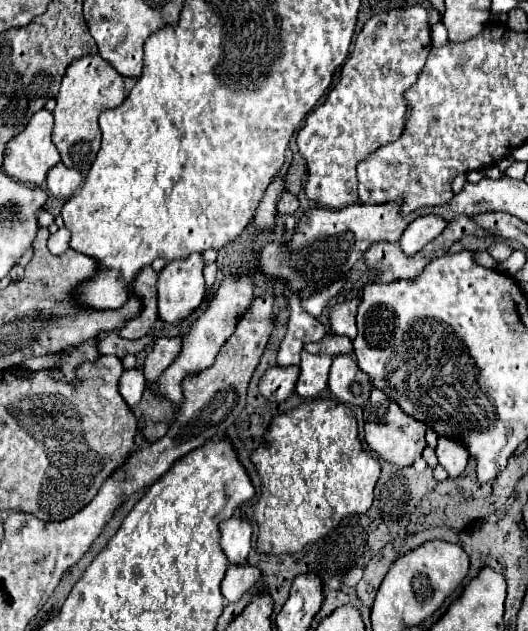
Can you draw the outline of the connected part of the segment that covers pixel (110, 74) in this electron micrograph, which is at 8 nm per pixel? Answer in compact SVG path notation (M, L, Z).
M84 55L74 59L64 73L60 91L56 95L56 109L54 109L54 135L52 141L62 155L62 163L66 167L82 171L86 175L96 159L100 149L100 127L98 117L102 111L118 107L126 99L124 95L124 81L122 75L110 67L100 55Z

